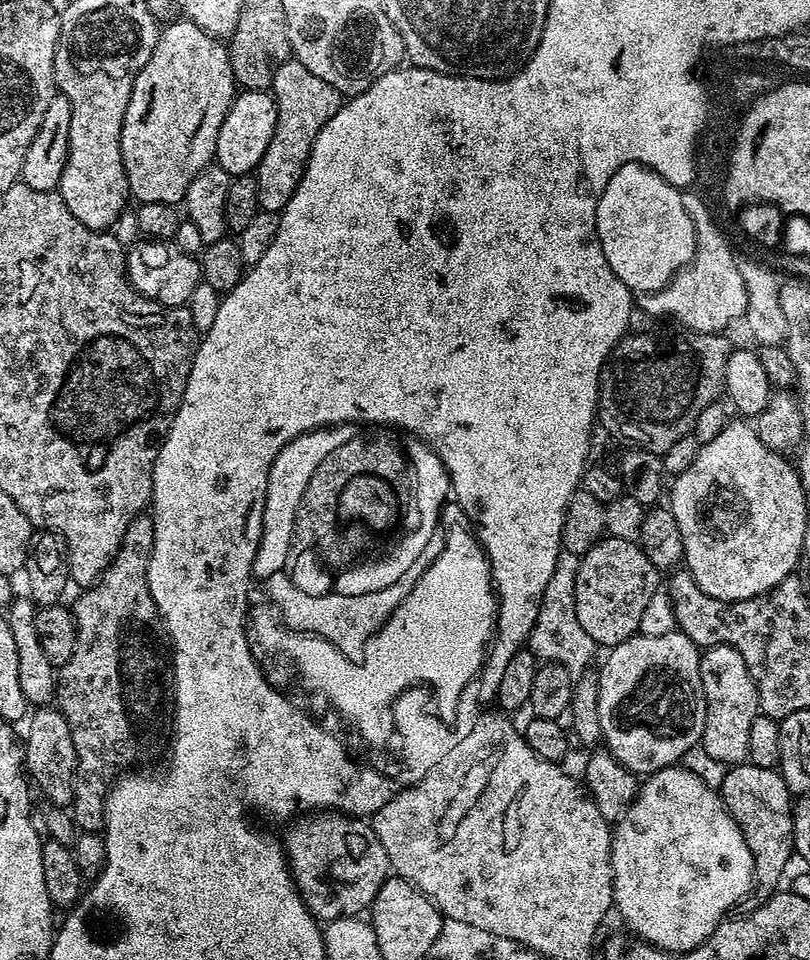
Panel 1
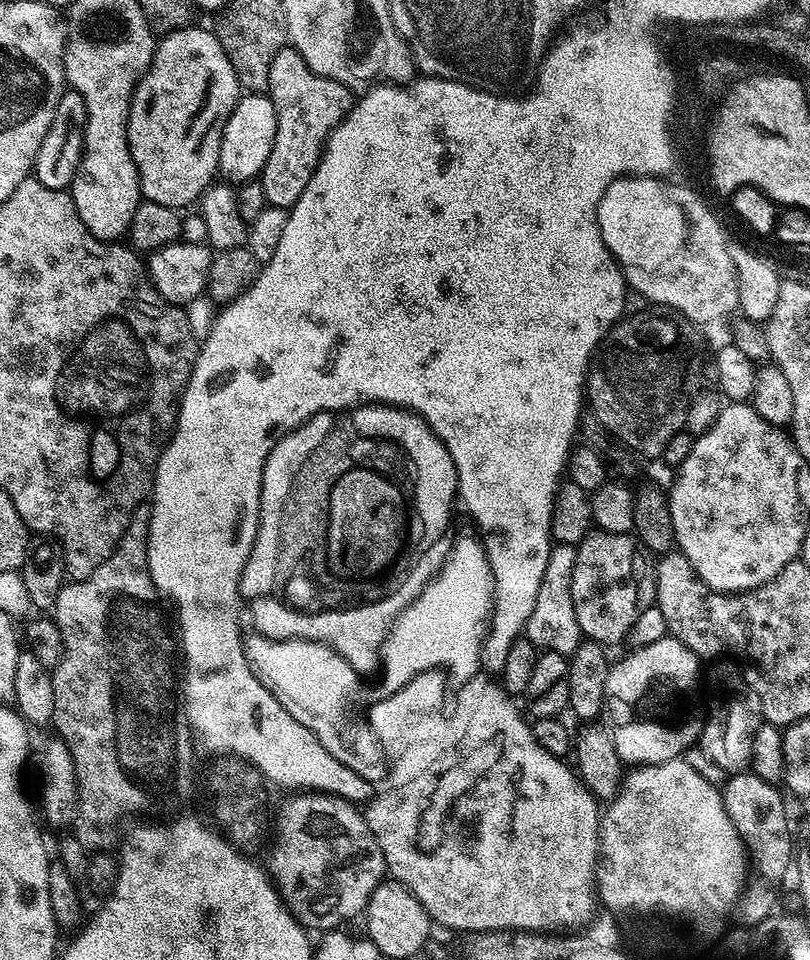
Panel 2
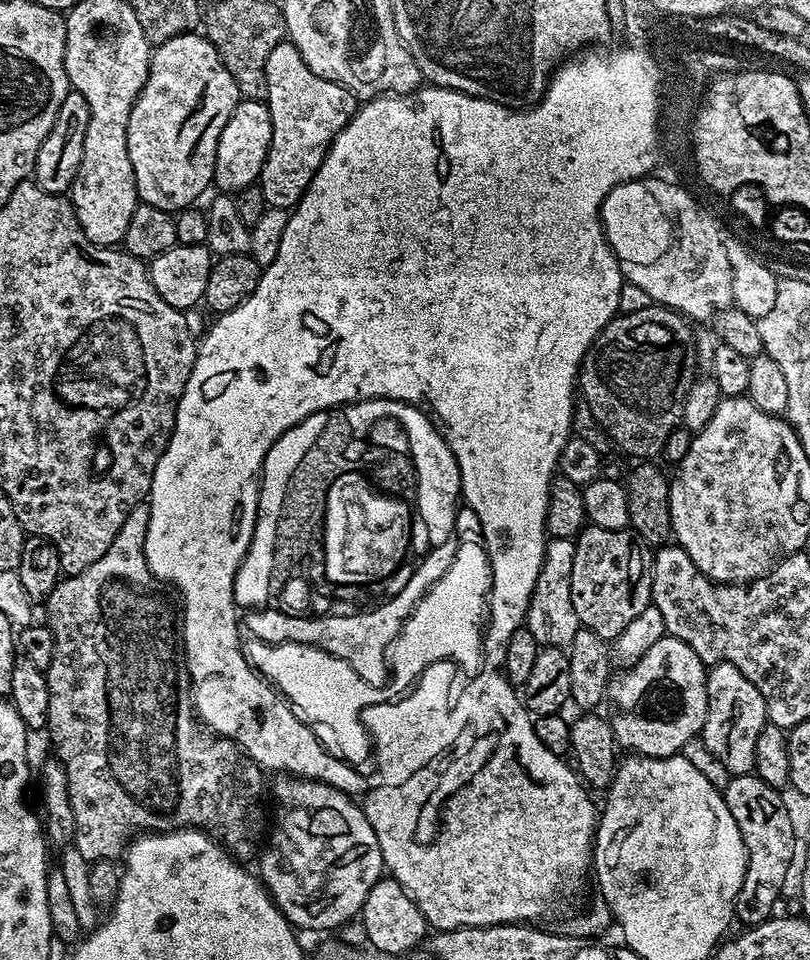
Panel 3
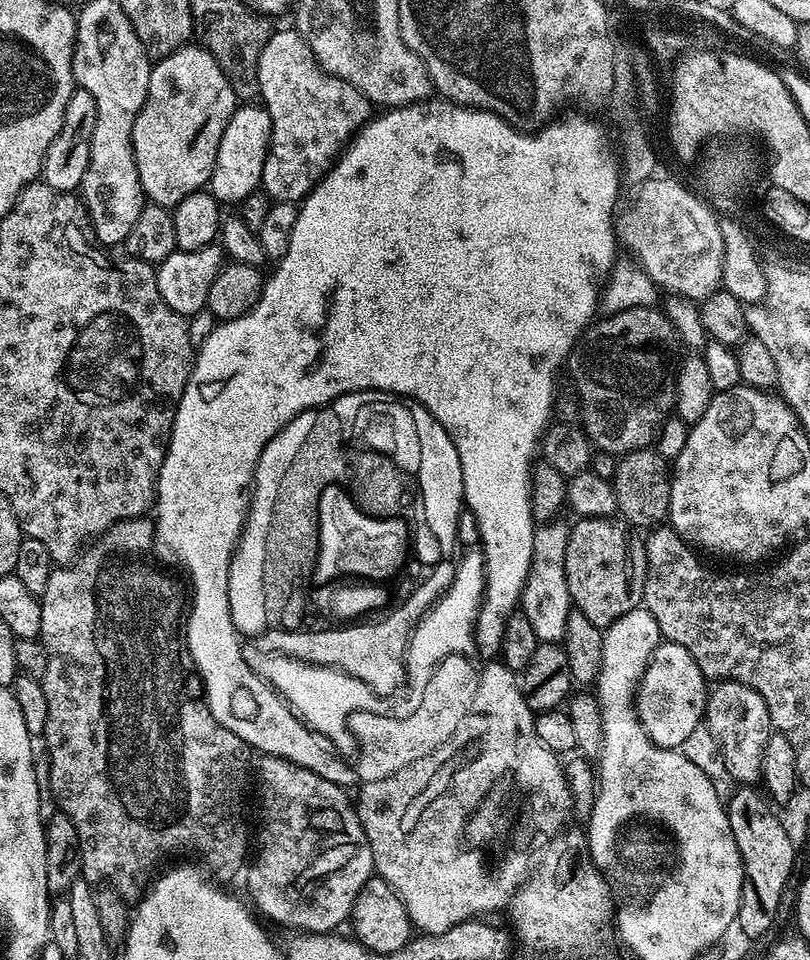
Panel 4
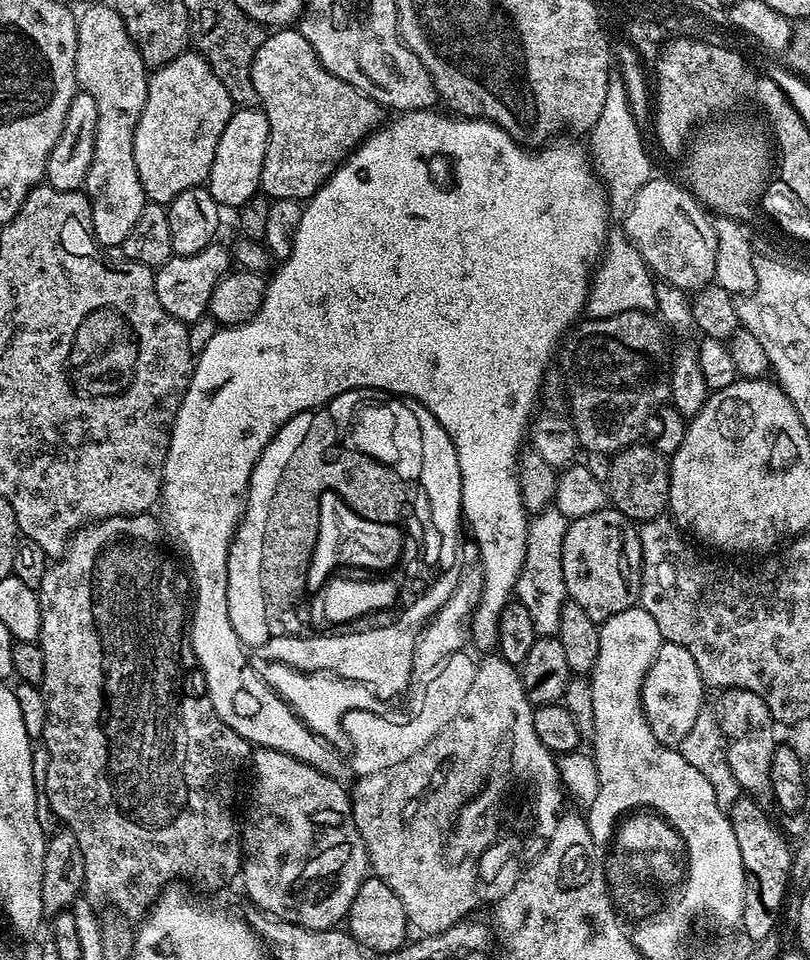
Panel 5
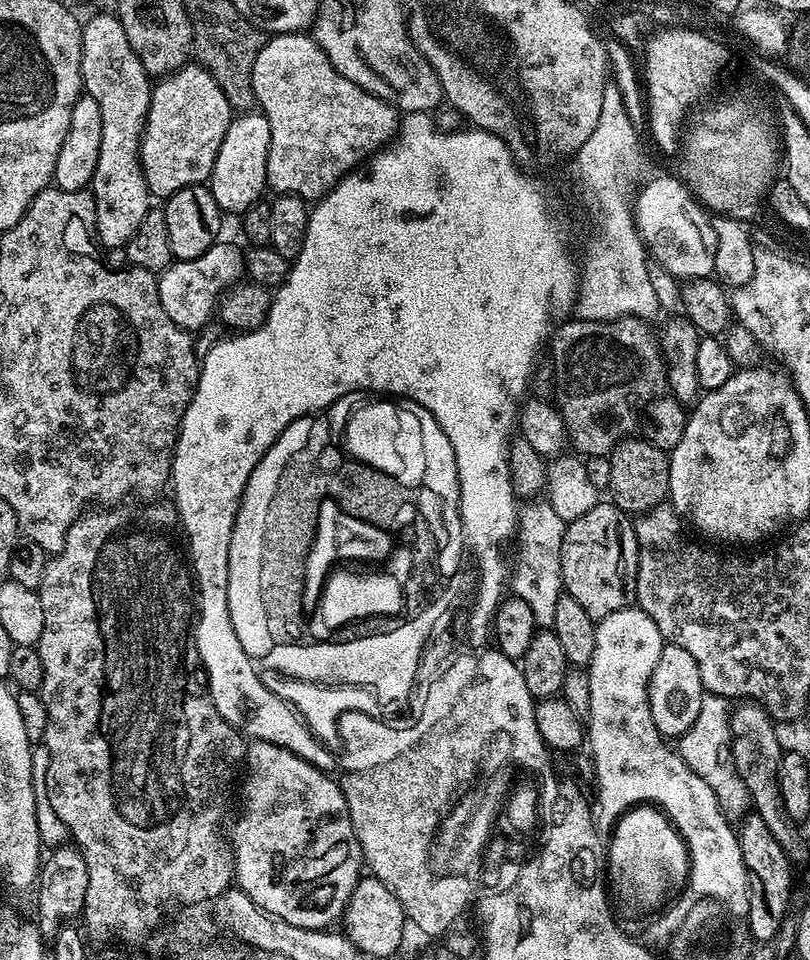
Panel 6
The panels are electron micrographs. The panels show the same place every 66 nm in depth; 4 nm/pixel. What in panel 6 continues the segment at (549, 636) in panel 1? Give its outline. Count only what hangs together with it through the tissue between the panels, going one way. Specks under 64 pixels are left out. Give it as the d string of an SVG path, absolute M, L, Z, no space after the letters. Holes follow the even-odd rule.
M528 502L528 504L519 509L518 527L514 532L514 540L516 544L516 561L510 564L510 588L515 595L522 598L522 602L526 602L526 606L530 606L530 610L534 610L534 618L537 625L550 626L554 622L554 609L557 608L558 598L564 592L564 579L562 578L562 538L566 522L562 518L558 518L558 514L554 514L554 510L547 502L540 504L532 504L536 502Z

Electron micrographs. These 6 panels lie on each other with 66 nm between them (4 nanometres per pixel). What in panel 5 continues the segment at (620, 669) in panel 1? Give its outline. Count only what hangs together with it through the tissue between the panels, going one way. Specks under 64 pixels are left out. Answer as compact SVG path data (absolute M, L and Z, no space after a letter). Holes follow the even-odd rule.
M661 643L658 654L650 666L640 687L640 701L646 714L646 722L650 730L654 730L654 738L669 746L678 746L686 734L690 734L690 726L698 722L698 714L705 711L704 692L706 685L700 676L698 662L690 658L690 650L681 644Z

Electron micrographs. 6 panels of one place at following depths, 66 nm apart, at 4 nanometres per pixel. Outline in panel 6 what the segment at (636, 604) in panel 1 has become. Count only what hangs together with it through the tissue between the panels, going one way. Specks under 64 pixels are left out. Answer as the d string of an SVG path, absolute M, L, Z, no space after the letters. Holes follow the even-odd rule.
M597 502L594 510L586 510L582 518L567 521L562 538L564 592L572 595L595 622L623 608L633 607L637 551L633 517L612 502Z

